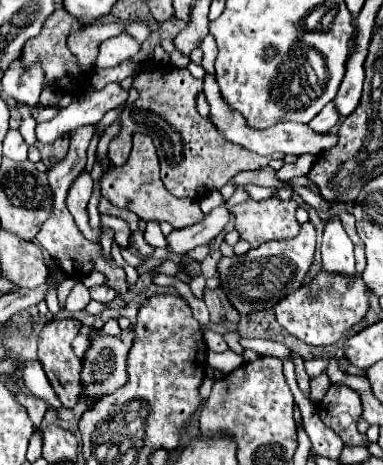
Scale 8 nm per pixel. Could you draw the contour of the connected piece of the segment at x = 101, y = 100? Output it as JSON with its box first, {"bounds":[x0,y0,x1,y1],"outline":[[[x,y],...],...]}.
{"bounds":[37,82,129,142],"outline":[[[111,82],[97,92],[85,92],[79,98],[73,98],[73,102],[63,108],[53,120],[37,124],[37,140],[53,142],[79,126],[97,124],[109,110],[125,104],[127,96],[129,92],[117,82]]]}

